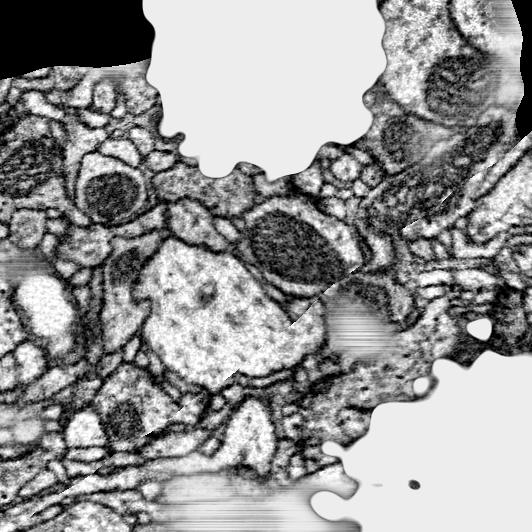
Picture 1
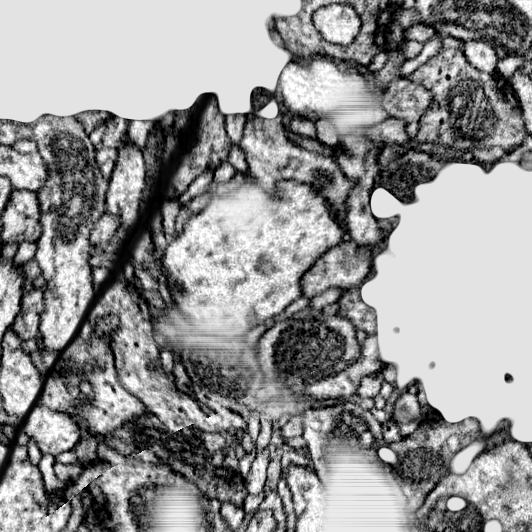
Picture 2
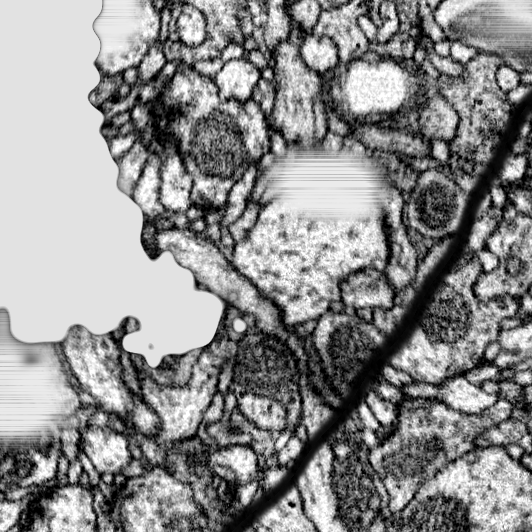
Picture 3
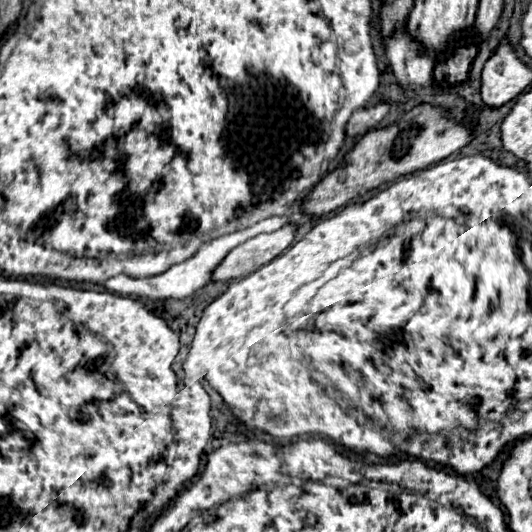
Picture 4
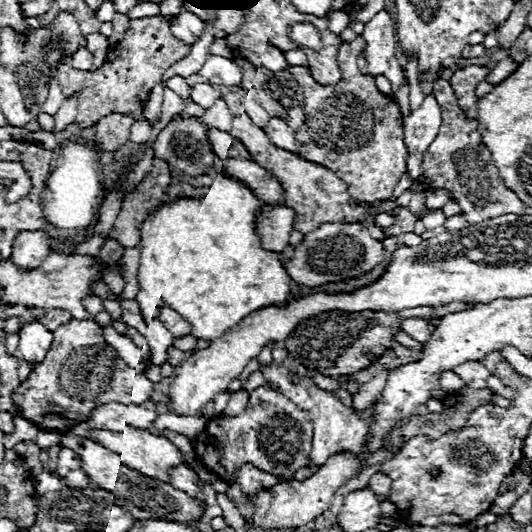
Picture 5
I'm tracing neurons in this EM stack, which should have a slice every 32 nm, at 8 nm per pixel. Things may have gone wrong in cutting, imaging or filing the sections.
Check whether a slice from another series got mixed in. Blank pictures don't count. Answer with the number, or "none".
4

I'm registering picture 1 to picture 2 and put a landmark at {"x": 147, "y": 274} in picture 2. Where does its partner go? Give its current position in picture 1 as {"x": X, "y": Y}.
{"x": 282, "y": 388}

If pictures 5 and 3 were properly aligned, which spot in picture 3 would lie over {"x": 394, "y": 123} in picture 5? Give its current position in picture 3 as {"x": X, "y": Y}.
{"x": 456, "y": 364}

